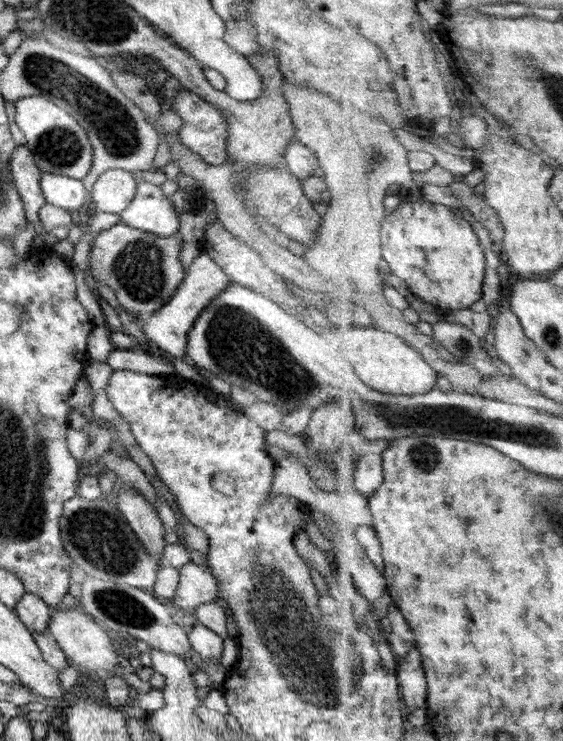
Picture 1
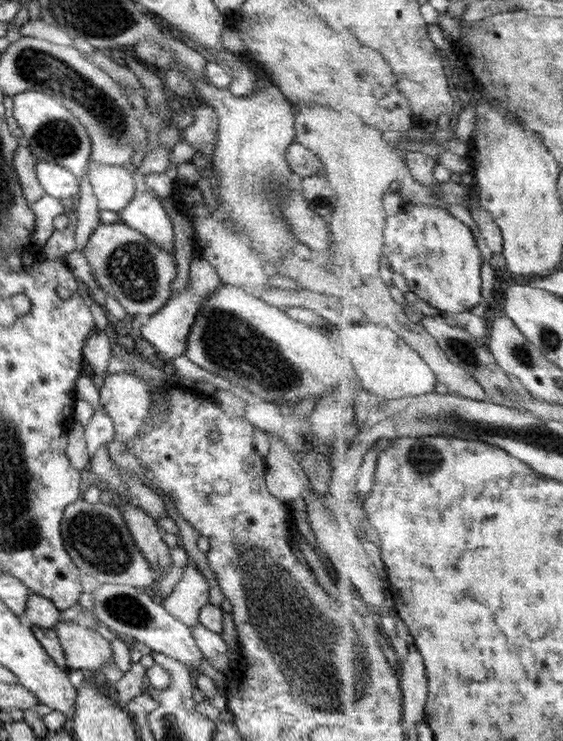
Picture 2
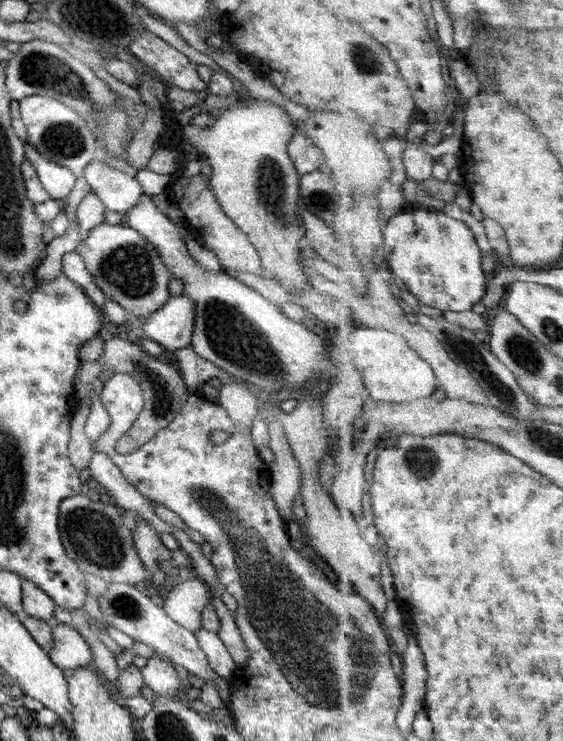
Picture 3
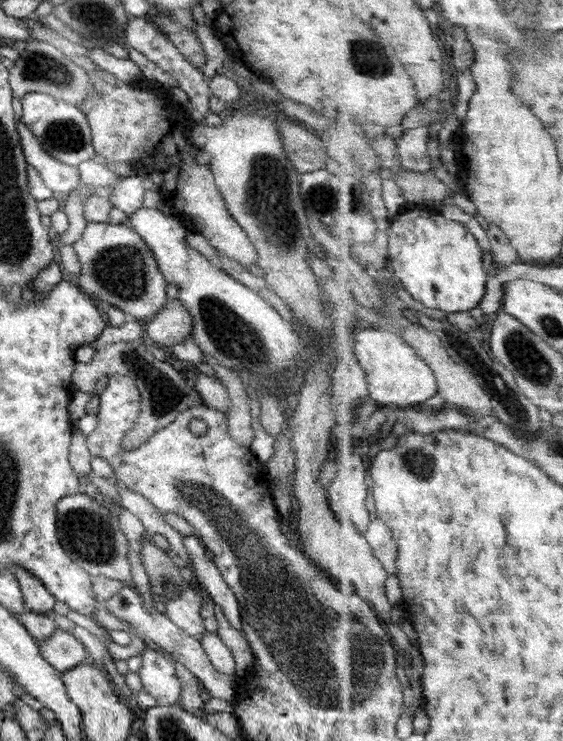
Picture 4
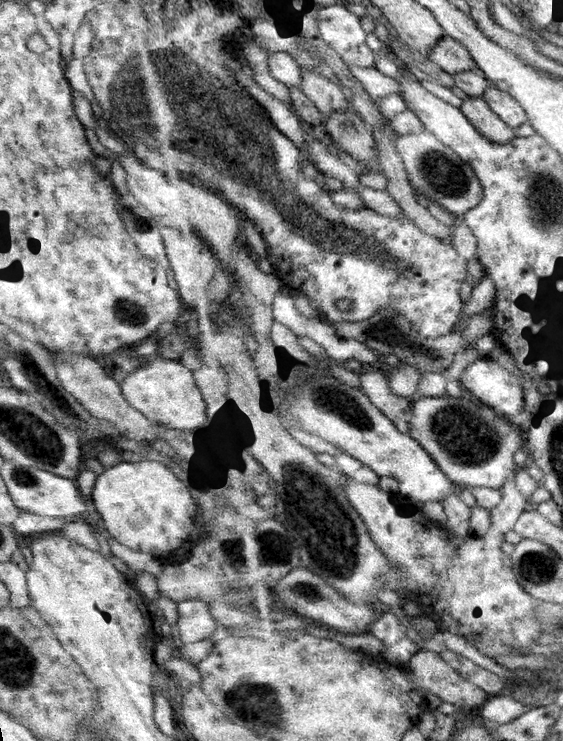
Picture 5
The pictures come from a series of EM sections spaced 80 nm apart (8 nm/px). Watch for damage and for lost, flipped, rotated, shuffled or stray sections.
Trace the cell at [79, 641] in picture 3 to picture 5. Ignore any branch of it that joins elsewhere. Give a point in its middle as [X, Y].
[450, 54]

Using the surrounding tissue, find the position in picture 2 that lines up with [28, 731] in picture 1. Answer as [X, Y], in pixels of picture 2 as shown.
[35, 735]

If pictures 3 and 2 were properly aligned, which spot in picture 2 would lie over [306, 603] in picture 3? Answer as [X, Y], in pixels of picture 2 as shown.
[306, 605]

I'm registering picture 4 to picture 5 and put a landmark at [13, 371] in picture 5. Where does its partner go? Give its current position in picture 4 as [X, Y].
[542, 431]

